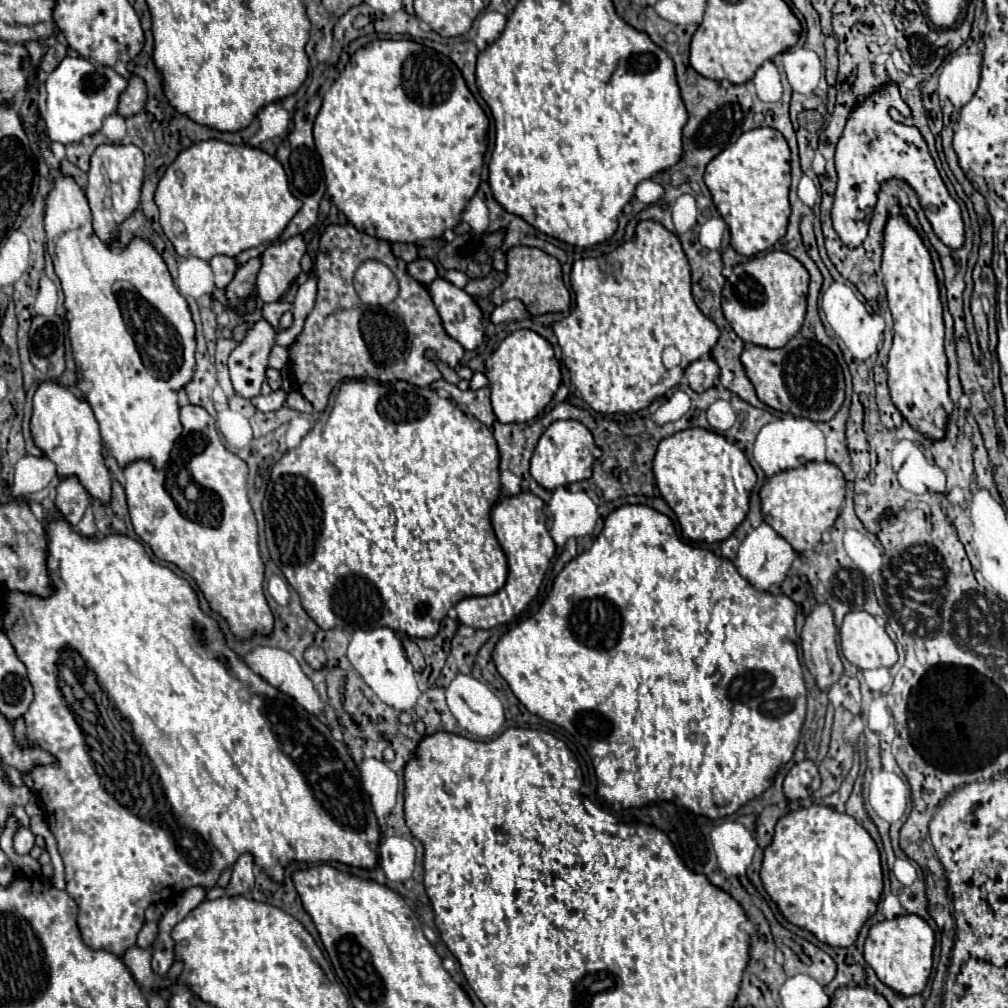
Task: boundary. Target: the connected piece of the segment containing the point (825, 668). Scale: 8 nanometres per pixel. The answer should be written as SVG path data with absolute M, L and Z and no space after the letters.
M820 603L806 617L802 629L802 651L804 665L814 675L820 689L828 691L844 671L838 647L836 647L838 629L834 625L834 611L830 605Z

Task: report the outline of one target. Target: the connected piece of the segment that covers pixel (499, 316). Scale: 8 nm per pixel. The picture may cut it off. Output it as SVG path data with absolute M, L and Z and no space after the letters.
M512 299L512 301L506 301L504 305L496 307L496 309L492 311L492 315L490 315L490 321L492 321L494 325L498 325L498 323L502 323L502 321L522 319L522 317L526 317L526 315L528 315L528 313L526 313L524 305L522 305L520 301L516 301L516 299Z

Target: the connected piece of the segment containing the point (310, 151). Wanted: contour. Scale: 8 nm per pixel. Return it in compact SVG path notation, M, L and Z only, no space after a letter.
M318 97L310 99L304 109L298 109L294 113L294 129L286 135L286 139L276 149L276 159L282 163L282 167L286 171L286 177L290 179L292 195L302 201L300 211L294 215L294 219L288 223L288 227L276 239L276 243L282 243L282 241L286 241L290 237L296 237L296 235L304 235L318 221L318 205L320 205L320 199L326 193L326 183L324 183L324 171L322 171L320 155L318 155L318 151L314 147L314 139L312 139L312 123L314 123L314 117L316 117L318 109L320 109L320 99Z

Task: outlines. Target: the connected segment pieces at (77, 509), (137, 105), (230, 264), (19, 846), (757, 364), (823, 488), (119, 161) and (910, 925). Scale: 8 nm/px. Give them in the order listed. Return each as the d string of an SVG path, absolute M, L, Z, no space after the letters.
M68 477L68 479L60 481L60 485L56 489L54 507L62 513L64 521L68 521L72 527L76 527L88 505L90 505L90 497L88 497L86 489L78 483L76 477Z
M132 75L128 79L128 87L124 89L120 101L118 101L118 115L122 117L130 117L134 113L138 113L146 103L146 85L140 77Z
M224 255L212 257L212 259L210 259L210 267L212 267L212 271L214 271L214 285L216 285L218 289L224 289L224 287L230 283L230 279L234 277L236 269L238 269L236 261L234 261L232 257L224 257Z
M20 825L18 831L14 833L14 849L16 849L16 853L18 853L18 855L26 855L34 845L36 845L34 833L32 833L28 827Z
M796 335L782 349L746 345L740 361L756 389L758 399L776 411L808 417L812 421L830 421L844 401L842 369L834 353L820 341Z
M810 461L804 467L782 471L770 477L760 489L760 509L764 521L770 521L770 525L774 525L774 529L778 529L778 533L794 545L794 551L810 551L822 541L822 533L834 525L844 501L844 485L846 481L842 471L828 461Z
M98 145L90 157L88 185L84 187L92 211L94 231L102 241L112 239L112 231L122 223L140 203L140 187L144 179L144 153L136 145Z
M902 915L892 921L884 919L870 929L864 945L864 959L884 985L904 997L912 997L922 993L928 983L932 973L932 951L934 931L930 925L918 915Z

